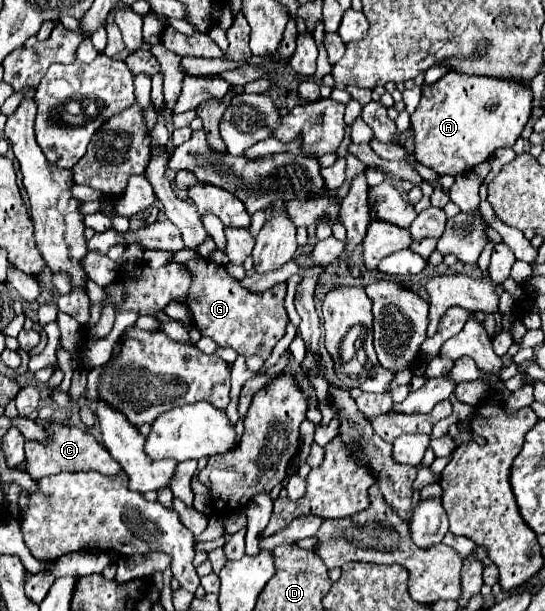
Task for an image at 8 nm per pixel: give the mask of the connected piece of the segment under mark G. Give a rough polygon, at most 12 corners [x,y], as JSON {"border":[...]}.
{"border":[[211,259],[185,261],[201,335],[269,359],[285,283],[255,295]]}

